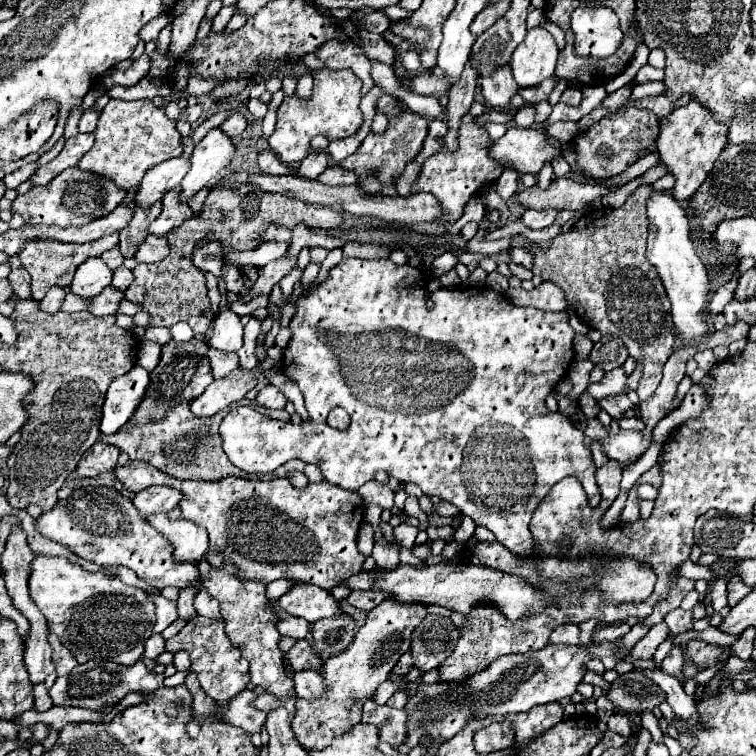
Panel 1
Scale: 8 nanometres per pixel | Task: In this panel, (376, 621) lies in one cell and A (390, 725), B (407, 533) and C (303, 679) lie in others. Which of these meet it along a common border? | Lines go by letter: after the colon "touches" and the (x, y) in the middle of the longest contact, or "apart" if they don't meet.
A: touches (360, 706)
B: apart
C: touches (317, 698)

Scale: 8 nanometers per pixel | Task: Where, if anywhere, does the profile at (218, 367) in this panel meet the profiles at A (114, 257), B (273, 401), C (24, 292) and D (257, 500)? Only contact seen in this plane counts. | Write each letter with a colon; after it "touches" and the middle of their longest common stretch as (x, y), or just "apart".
A: apart
B: apart
C: apart
D: apart

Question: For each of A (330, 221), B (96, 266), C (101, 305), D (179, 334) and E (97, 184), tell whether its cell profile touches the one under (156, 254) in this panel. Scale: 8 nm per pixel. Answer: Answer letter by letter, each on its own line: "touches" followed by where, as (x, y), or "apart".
A: touches (162, 259)
B: apart
C: apart
D: apart
E: apart

